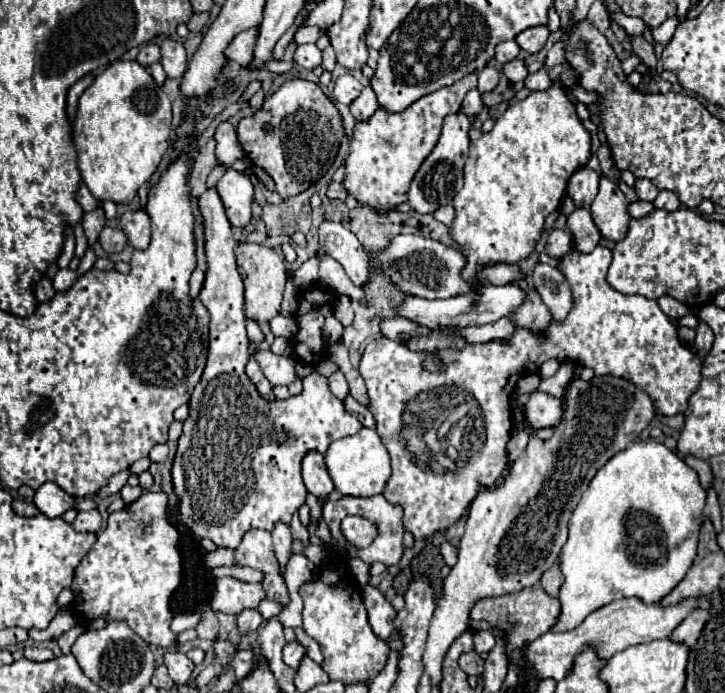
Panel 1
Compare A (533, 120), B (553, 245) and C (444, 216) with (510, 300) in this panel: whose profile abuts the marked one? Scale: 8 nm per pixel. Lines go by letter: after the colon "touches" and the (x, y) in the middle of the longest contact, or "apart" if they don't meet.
A: touches (478, 291)
B: apart
C: apart

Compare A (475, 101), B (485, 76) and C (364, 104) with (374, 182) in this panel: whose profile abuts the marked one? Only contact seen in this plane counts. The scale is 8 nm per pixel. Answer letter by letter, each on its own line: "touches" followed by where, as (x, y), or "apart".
A: touches (464, 97)
B: touches (477, 79)
C: touches (369, 118)

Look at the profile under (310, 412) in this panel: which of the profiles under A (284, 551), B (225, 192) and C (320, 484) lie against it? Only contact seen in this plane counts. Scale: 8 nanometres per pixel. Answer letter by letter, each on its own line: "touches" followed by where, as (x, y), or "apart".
A: touches (279, 523)
B: touches (223, 207)
C: touches (301, 468)

